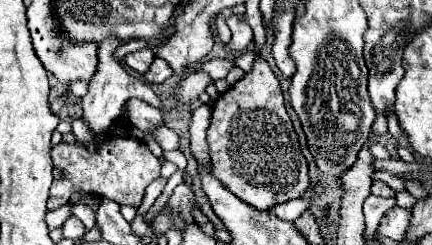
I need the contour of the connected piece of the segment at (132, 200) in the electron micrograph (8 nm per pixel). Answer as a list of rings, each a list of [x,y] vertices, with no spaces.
[[[113,135],[95,153],[89,153],[89,149],[83,147],[83,163],[73,161],[73,175],[67,173],[67,179],[53,181],[47,209],[53,211],[53,209],[69,203],[69,195],[73,189],[93,193],[97,197],[107,197],[119,205],[131,205],[137,209],[143,201],[145,187],[159,177],[159,171],[161,171],[159,159],[147,149],[147,145],[143,141],[139,141],[135,137]]]

